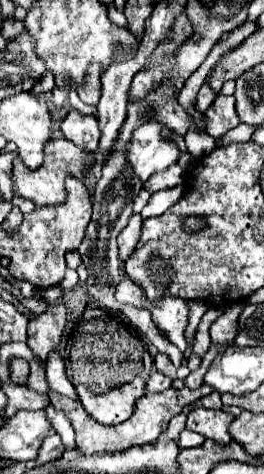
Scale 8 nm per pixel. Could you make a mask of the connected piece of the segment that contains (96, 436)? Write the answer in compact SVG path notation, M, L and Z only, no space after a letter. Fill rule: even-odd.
M200 385L198 389L166 389L162 393L146 393L140 397L138 405L134 407L134 413L130 419L126 419L122 425L100 425L98 421L92 421L92 417L84 411L82 403L80 401L70 401L68 397L62 397L58 393L52 391L52 401L54 401L54 407L56 409L62 409L68 417L70 417L70 423L76 431L76 449L84 455L92 455L92 453L102 453L102 451L122 451L122 449L128 449L132 445L142 445L142 443L150 443L150 441L156 441L156 437L166 431L168 427L168 421L178 415L184 405L190 405L192 401L204 397L204 395L210 395L214 389L210 385Z

